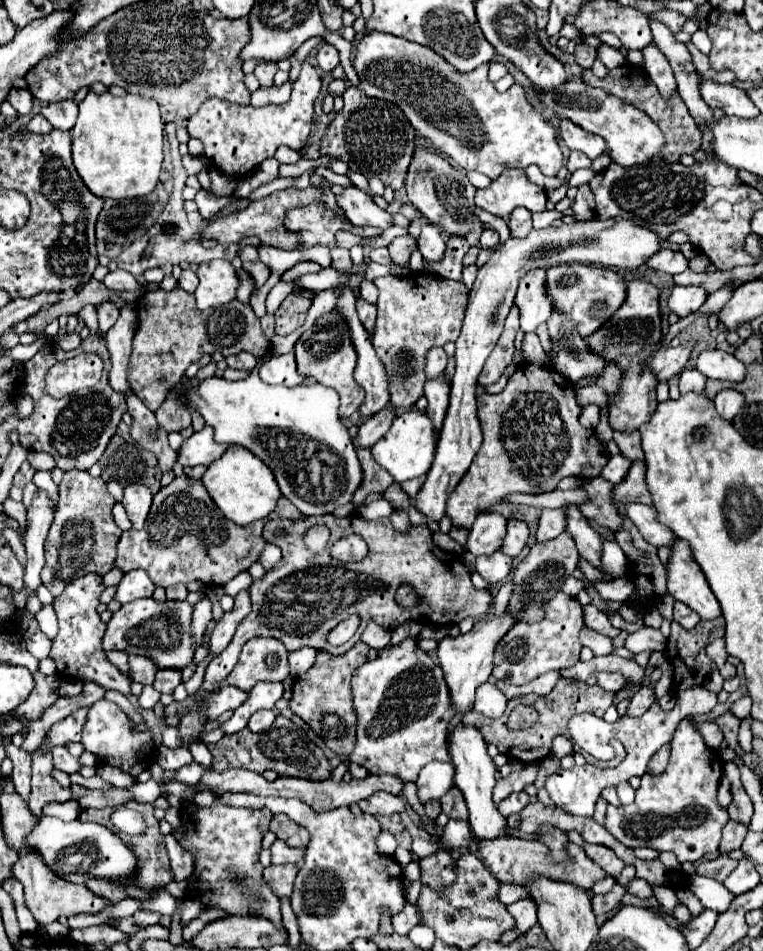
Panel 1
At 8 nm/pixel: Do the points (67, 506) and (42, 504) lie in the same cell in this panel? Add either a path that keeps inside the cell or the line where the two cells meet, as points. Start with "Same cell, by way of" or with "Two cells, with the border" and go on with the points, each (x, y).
Two cells, with the border (42, 584), (41, 572), (45, 565), (45, 542), (55, 517), (55, 508), (57, 503)

